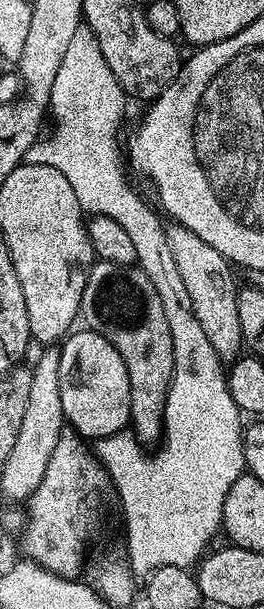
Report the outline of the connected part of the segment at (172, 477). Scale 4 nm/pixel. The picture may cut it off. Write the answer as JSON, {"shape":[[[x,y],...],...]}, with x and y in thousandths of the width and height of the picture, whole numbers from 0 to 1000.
{"shape":[[[326,39],[299,43],[201,131],[186,187],[197,195],[208,192],[208,222],[182,233],[133,233],[110,243],[95,264],[216,276],[216,282],[231,282],[231,289],[261,296],[277,317],[292,320],[292,335],[318,348],[345,355],[417,355],[443,361],[443,368],[458,368],[458,374],[473,374],[473,383],[519,412],[511,430],[549,447],[549,453],[564,453],[564,461],[610,491],[610,506],[640,530],[640,552],[655,552],[655,617],[625,657],[617,716],[595,732],[602,741],[568,752],[542,741],[553,737],[534,736],[534,727],[492,709],[364,719],[352,726],[352,744],[402,768],[417,796],[439,805],[458,824],[481,890],[473,908],[500,939],[515,946],[553,946],[598,929],[723,933],[758,921],[773,906],[803,895],[795,890],[807,880],[826,878],[841,865],[852,816],[894,788],[928,777],[936,757],[920,747],[924,681],[898,663],[883,663],[883,650],[867,650],[848,593],[807,567],[792,565],[788,553],[735,517],[731,493],[716,489],[712,475],[686,463],[686,452],[670,447],[667,429],[655,427],[655,415],[636,402],[621,360],[580,342],[572,346],[568,338],[481,300],[473,253],[470,248],[466,253],[451,248],[451,212],[466,207],[481,167],[489,169],[485,156],[470,154],[458,138],[443,138],[443,125],[413,118],[398,92],[383,92],[383,72],[367,72],[367,59],[352,59]]]}

